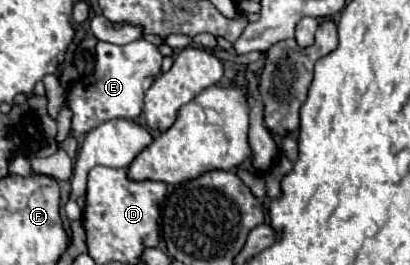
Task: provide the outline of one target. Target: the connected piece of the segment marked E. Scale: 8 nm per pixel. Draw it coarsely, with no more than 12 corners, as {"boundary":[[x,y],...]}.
{"boundary":[[145,39],[99,41],[95,71],[65,103],[71,135],[139,119],[163,55]]}

